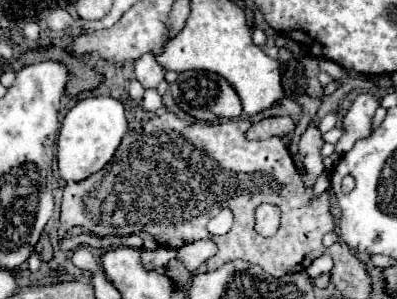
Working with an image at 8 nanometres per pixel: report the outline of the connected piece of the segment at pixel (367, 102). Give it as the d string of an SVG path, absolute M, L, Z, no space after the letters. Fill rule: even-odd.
M361 94L355 98L353 106L343 118L343 136L335 144L335 154L345 154L349 152L355 142L369 138L373 134L373 116L377 110L379 102L371 94Z

